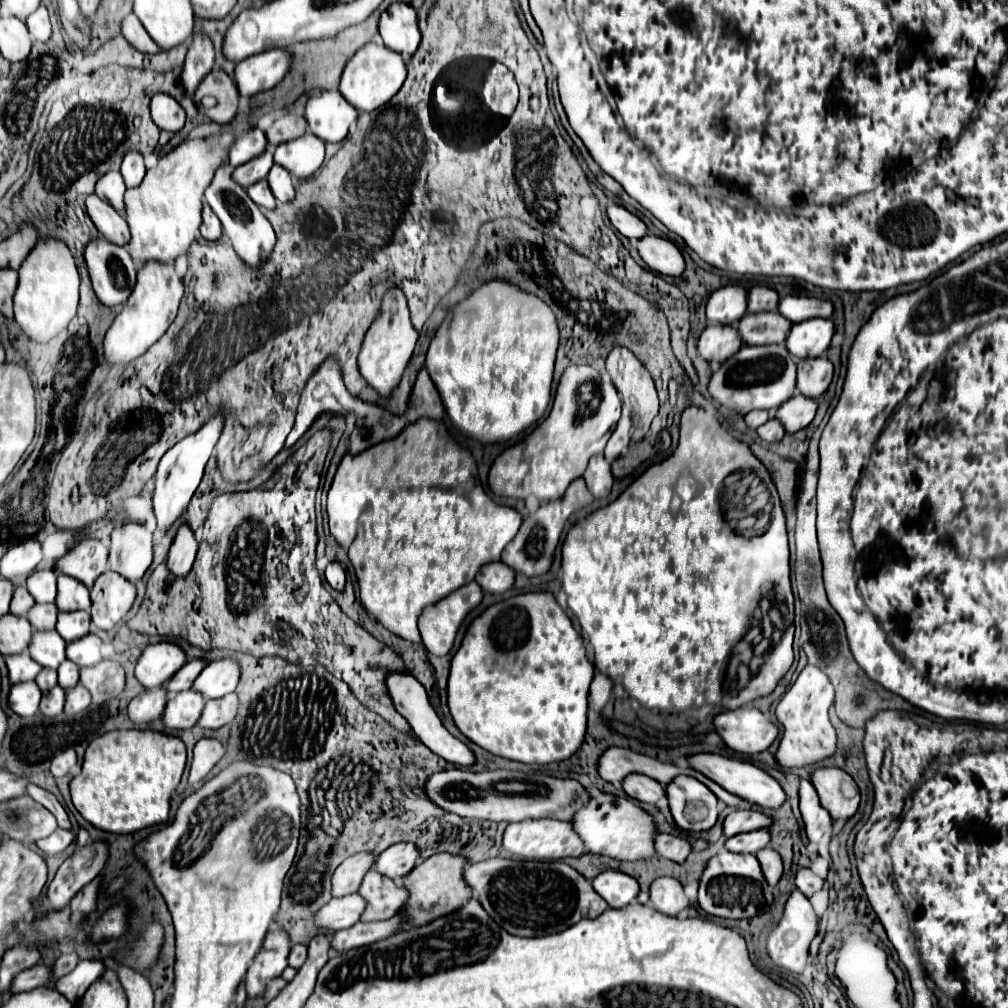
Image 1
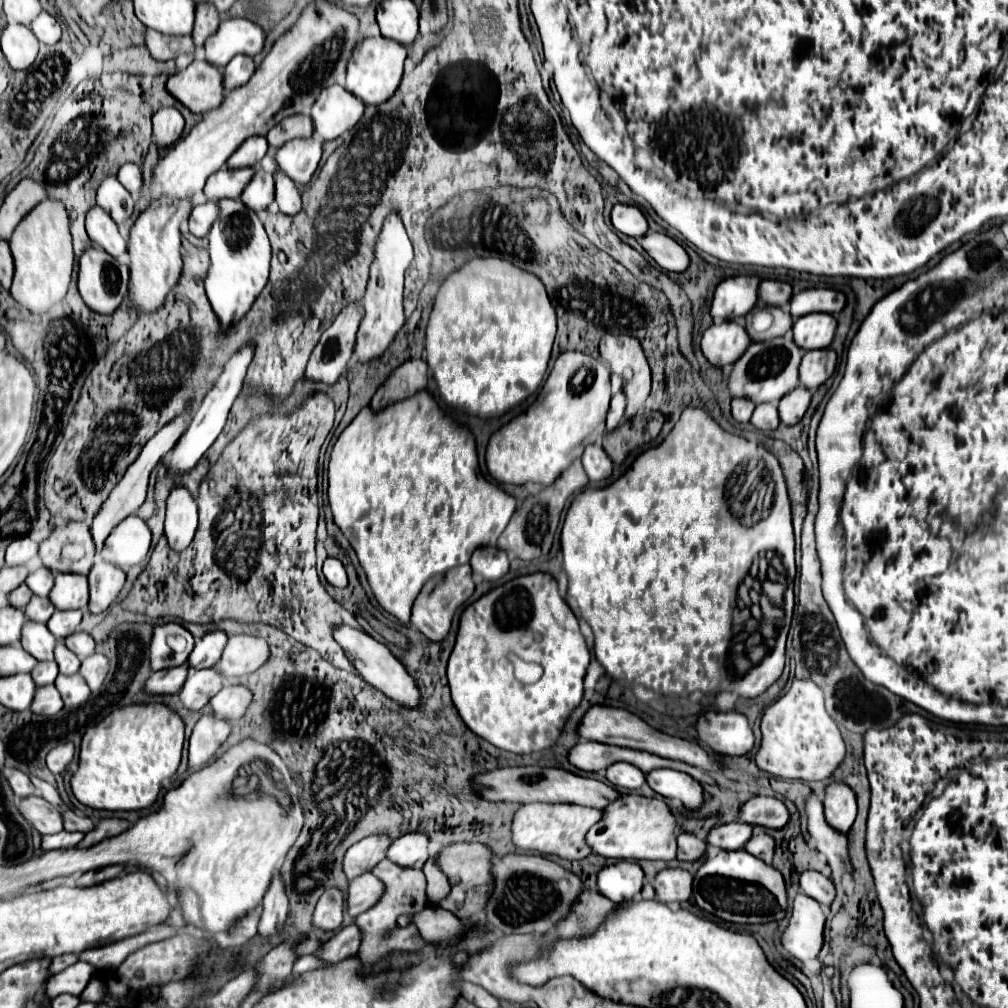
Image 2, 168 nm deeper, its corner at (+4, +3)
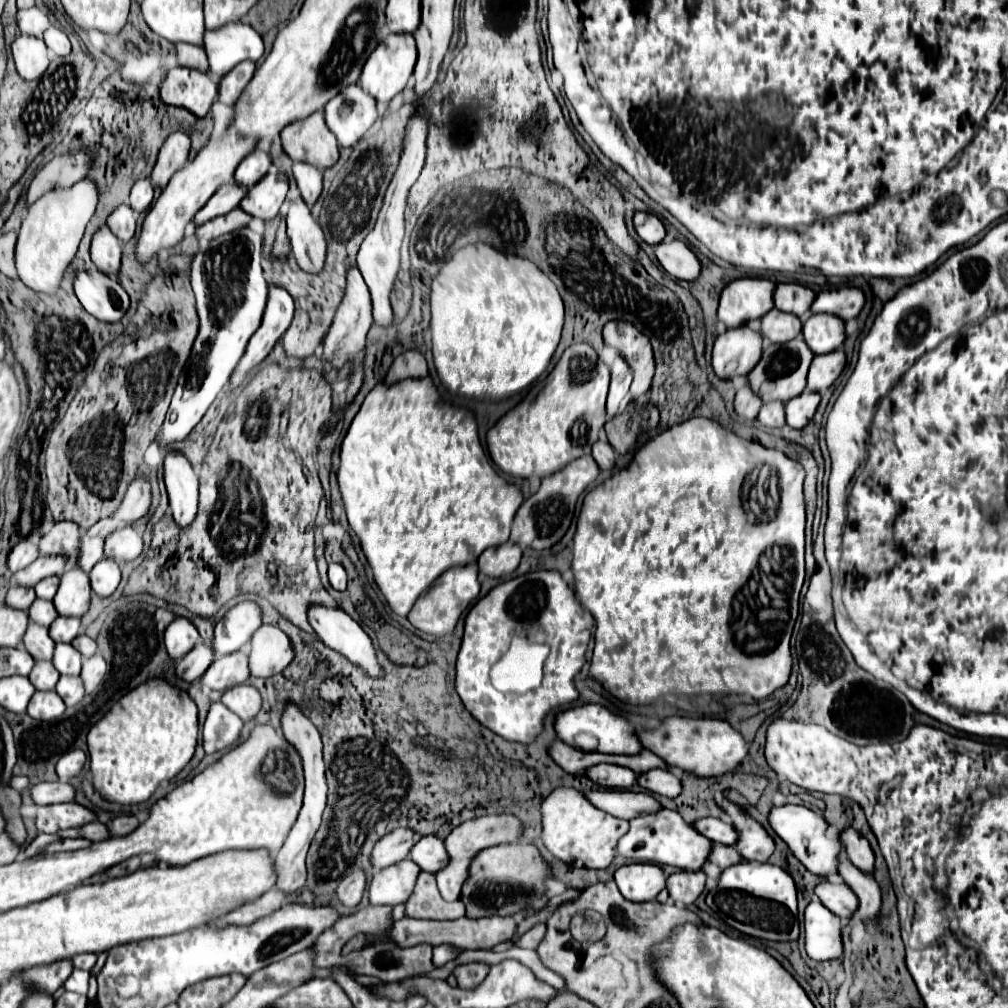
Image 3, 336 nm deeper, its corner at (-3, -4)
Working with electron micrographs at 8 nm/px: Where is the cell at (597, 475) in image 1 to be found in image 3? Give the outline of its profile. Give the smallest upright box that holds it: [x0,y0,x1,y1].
[593,441,615,471]

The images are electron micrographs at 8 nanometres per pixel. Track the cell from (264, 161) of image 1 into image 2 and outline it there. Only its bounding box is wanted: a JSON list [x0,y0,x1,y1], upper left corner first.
[204,166,254,202]

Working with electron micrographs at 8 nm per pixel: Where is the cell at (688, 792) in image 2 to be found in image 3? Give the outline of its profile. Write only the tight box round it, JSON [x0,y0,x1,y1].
[639,769,683,799]

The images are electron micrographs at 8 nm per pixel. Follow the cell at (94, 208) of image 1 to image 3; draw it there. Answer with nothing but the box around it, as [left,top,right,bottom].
[91,225,121,275]

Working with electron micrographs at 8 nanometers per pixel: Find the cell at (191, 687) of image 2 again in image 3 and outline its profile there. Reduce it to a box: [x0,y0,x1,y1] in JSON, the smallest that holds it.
[201,649,249,691]

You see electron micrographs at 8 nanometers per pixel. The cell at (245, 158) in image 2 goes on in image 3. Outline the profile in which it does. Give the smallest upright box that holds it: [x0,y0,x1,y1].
[235,149,271,187]

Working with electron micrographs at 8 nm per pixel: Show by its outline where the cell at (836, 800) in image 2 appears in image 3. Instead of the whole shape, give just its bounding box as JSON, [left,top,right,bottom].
[841,827,875,873]

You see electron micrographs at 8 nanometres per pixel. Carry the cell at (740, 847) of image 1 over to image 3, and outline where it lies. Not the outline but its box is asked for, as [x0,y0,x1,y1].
[695,817,739,847]

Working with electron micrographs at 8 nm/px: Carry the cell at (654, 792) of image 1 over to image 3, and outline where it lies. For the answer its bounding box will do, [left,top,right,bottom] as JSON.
[587,765,639,789]

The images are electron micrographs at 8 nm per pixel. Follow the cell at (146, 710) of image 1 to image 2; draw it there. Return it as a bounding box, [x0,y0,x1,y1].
[146,664,190,694]

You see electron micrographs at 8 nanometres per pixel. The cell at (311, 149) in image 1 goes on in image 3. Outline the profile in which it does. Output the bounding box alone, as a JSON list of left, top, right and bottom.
[293,163,323,205]

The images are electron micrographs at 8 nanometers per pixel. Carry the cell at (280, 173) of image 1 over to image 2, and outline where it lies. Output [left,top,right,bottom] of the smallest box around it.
[274,172,302,216]

